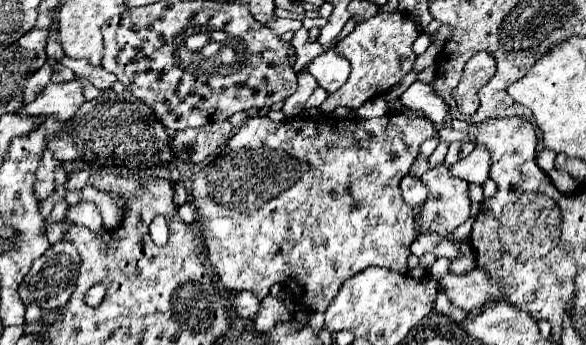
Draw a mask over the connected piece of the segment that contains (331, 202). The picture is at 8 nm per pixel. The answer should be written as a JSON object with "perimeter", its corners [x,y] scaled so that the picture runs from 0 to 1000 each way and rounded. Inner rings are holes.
{"perimeter":[[[660,325],[647,342],[633,342],[633,348],[619,348],[619,342],[578,342],[568,330],[544,330],[544,348],[531,348],[531,336],[510,336],[510,342],[497,342],[497,348],[483,348],[483,354],[462,354],[456,336],[432,336],[425,342],[418,359],[411,359],[411,371],[404,371],[404,383],[394,394],[394,406],[387,412],[384,435],[353,481],[343,487],[343,504],[336,504],[333,528],[329,528],[329,591],[336,597],[340,614],[340,638],[343,638],[343,667],[350,684],[350,719],[353,719],[353,742],[360,754],[363,783],[370,788],[370,800],[377,806],[377,817],[384,823],[384,835],[391,841],[428,841],[435,846],[445,870],[459,852],[466,823],[485,823],[488,838],[495,838],[500,861],[512,870],[512,881],[532,904],[555,904],[555,893],[561,887],[561,875],[568,870],[568,858],[575,852],[578,829],[599,806],[602,794],[630,777],[630,771],[654,771],[674,788],[695,788],[695,748],[698,748],[698,713],[708,696],[708,614],[698,591],[691,591],[684,551],[681,551],[681,528],[684,516],[698,499],[715,423],[722,406],[735,400],[742,383],[742,359],[725,342],[725,336],[698,336],[691,325]]]}

